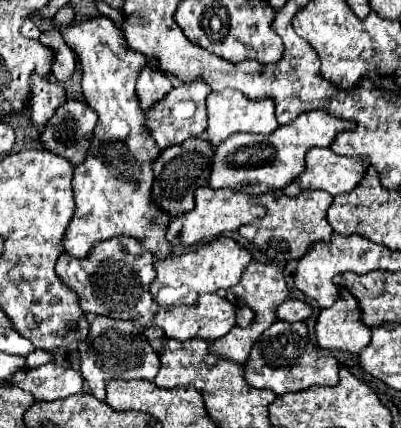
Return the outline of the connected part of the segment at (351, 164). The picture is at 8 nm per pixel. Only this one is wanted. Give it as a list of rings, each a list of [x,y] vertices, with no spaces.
[[[311,149],[307,153],[307,169],[283,189],[285,195],[297,197],[305,189],[323,189],[331,195],[349,193],[363,179],[367,167],[371,165],[367,157],[345,157],[331,149]]]

